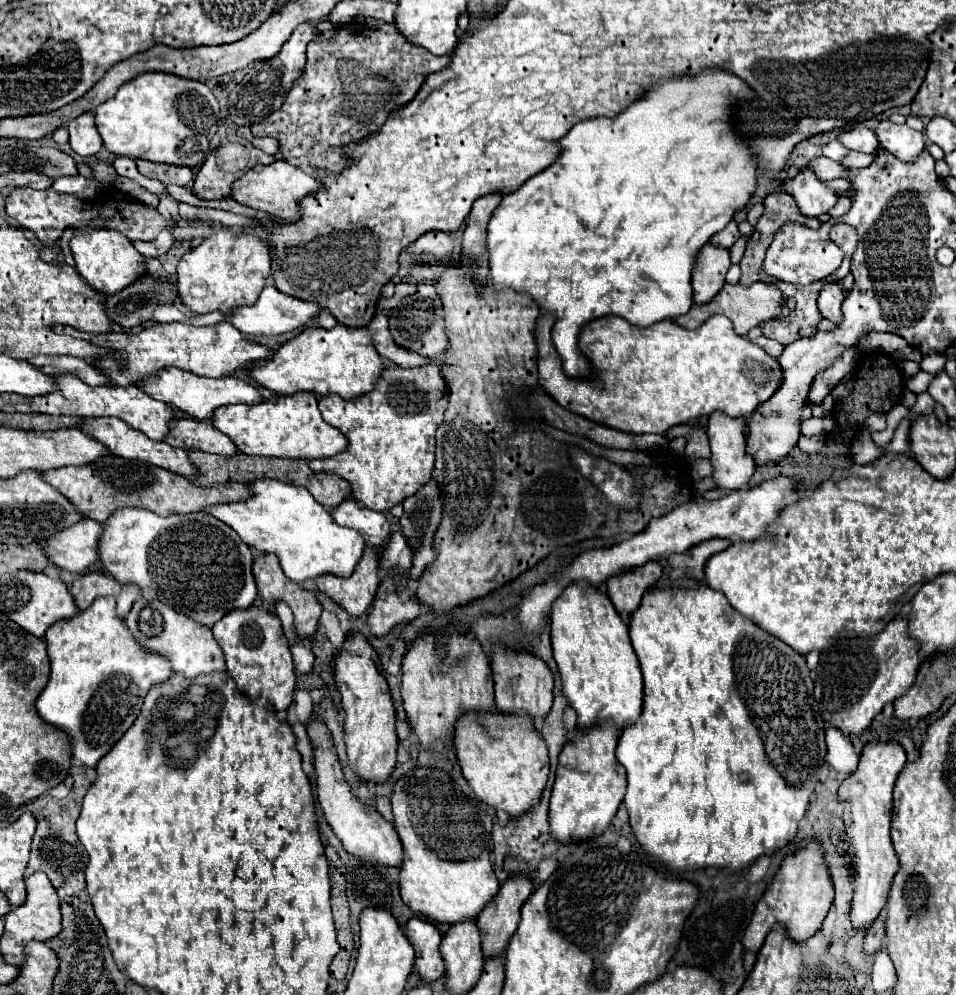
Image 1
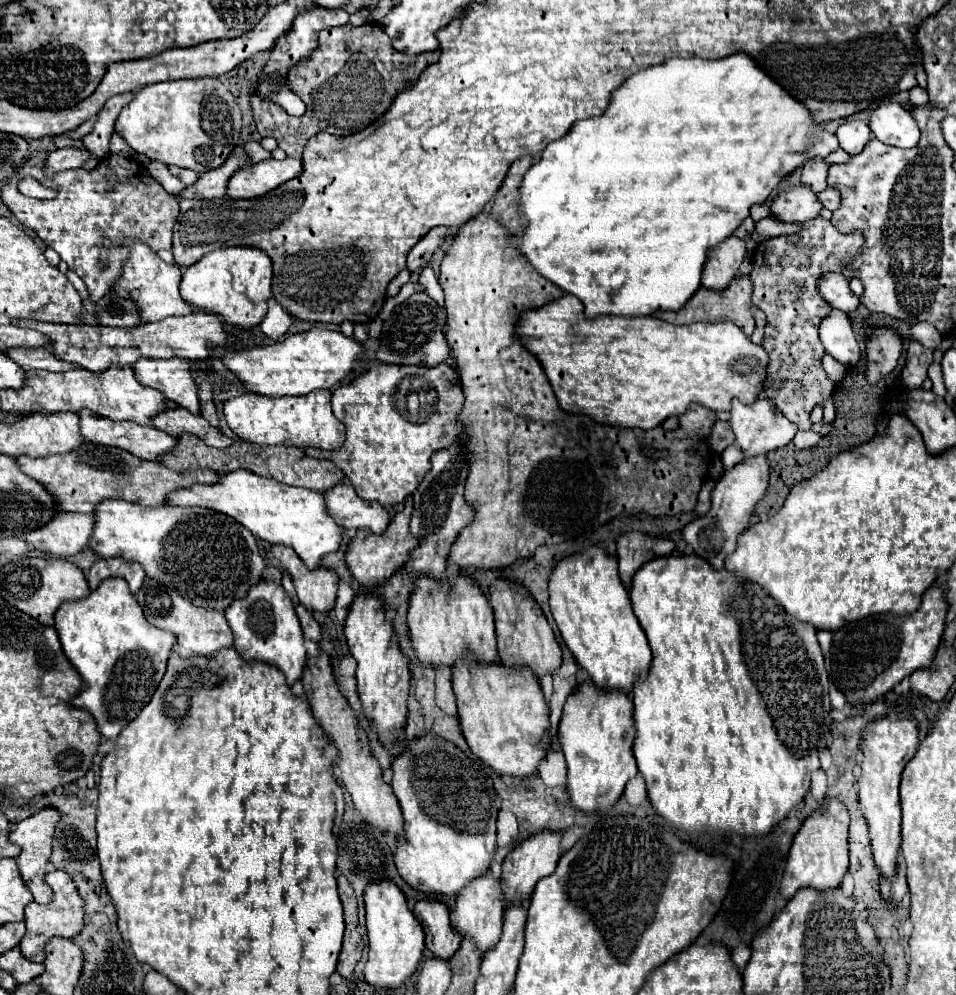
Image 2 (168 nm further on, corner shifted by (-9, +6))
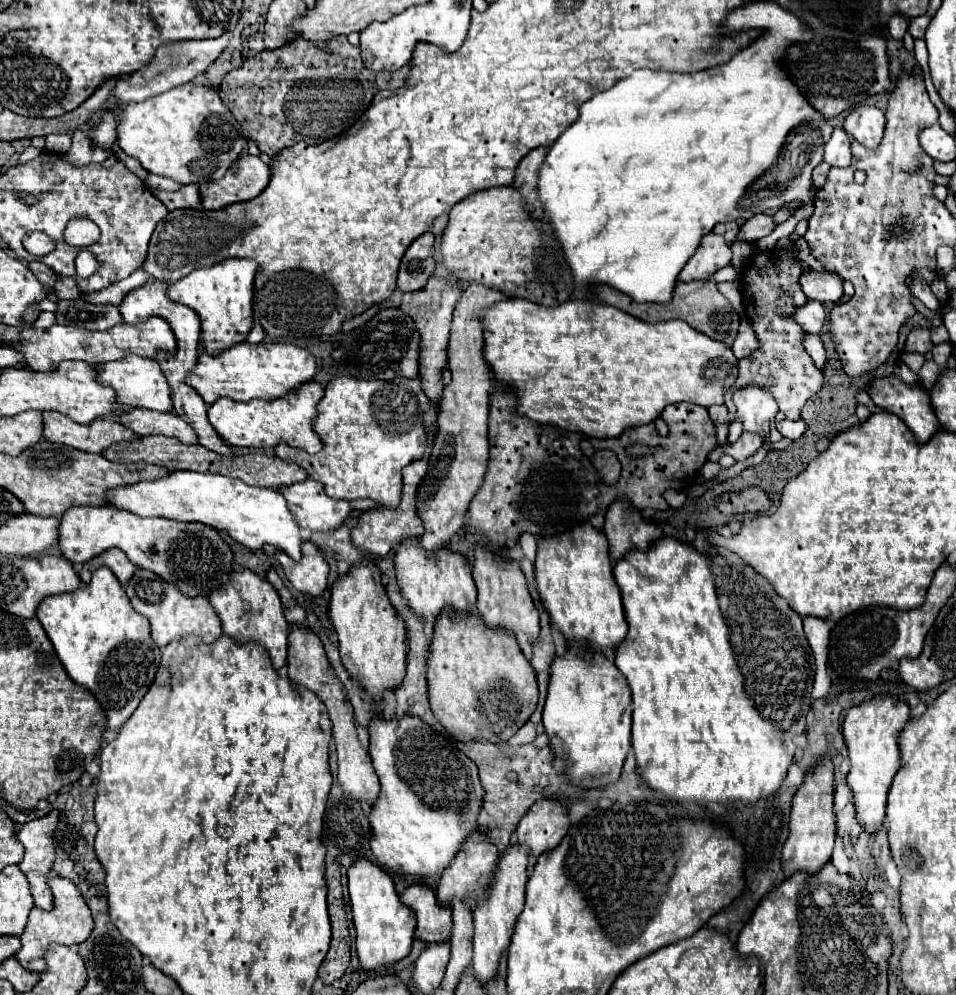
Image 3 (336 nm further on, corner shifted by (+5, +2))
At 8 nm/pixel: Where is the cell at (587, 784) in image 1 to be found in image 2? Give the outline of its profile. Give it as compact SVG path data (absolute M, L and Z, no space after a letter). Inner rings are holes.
M592 681L578 685L564 703L560 719L560 749L568 763L568 791L580 811L606 811L622 795L636 769L632 743L636 737L634 703L626 691L596 689Z

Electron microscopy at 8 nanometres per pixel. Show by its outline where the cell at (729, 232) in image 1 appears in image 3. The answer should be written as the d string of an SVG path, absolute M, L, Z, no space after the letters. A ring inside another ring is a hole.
M720 223L720 225L716 225L714 233L722 235L728 243L734 243L738 237L738 225L736 223Z

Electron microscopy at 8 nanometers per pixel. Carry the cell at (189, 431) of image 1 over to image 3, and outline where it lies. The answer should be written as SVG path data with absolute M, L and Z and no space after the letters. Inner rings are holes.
M130 409L120 415L120 423L132 429L140 437L166 435L166 437L176 437L182 443L198 445L198 435L194 433L194 429L186 421L182 421L182 417L178 417L176 413Z

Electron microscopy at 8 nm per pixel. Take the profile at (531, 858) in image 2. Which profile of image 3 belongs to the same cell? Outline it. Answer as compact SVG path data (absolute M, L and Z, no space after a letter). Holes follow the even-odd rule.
M538 801L520 821L514 843L528 847L530 857L538 859L542 853L552 851L568 831L568 811L558 801Z

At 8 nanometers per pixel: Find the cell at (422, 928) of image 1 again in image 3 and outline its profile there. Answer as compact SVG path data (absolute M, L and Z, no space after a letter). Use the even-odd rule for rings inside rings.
M410 885L400 901L416 913L416 939L424 941L426 945L432 943L446 943L450 941L452 931L452 911L450 907L440 907L436 895L426 885Z

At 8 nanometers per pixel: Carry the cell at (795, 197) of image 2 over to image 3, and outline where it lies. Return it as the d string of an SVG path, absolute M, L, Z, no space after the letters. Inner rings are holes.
M758 213L754 217L750 217L742 227L740 227L740 233L738 233L738 239L744 239L744 241L752 241L756 243L758 239L770 235L774 231L776 223L774 223L774 217L766 215L766 213Z

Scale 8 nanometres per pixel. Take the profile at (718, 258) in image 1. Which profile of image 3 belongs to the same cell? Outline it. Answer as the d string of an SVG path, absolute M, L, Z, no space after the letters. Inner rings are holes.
M708 233L702 241L696 253L690 257L690 261L680 271L678 279L688 281L706 281L710 279L718 269L726 267L732 259L730 245L716 233Z

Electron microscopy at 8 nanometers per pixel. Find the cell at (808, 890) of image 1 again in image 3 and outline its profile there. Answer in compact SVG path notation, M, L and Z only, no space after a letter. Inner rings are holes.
M824 757L814 771L806 773L804 783L794 795L790 813L790 835L782 849L782 869L786 879L798 871L818 873L832 857L836 839L836 818L832 813L832 793L834 793L834 769L830 757Z

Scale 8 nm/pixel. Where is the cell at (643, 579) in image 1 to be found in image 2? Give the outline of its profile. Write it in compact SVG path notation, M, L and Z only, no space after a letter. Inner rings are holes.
M628 531L622 533L618 539L618 563L620 563L620 579L626 587L630 587L630 581L634 573L650 559L664 557L674 551L674 541L670 539L656 539L648 537L640 531Z

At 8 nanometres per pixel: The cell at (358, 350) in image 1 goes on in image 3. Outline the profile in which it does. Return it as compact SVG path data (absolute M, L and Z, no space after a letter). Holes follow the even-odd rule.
M238 343L218 355L200 353L196 369L186 377L188 385L194 387L206 403L214 403L220 397L228 397L234 401L272 401L284 397L286 393L298 389L300 385L312 381L316 375L316 359L308 349L290 343L268 343L268 345L252 345Z

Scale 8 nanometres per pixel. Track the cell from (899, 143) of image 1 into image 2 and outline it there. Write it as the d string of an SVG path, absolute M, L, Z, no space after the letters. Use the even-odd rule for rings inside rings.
M882 103L870 113L870 129L876 139L892 147L914 147L920 139L914 117L900 103Z

